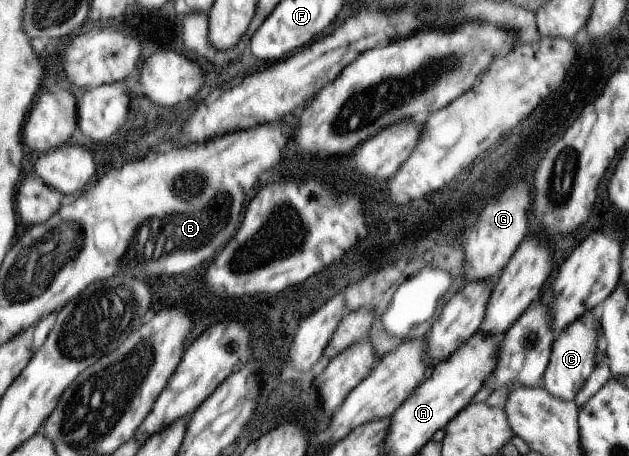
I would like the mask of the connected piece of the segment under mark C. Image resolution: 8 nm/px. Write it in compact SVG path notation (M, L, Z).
M590 310L586 315L578 317L566 329L555 336L549 353L546 369L543 371L540 384L552 397L560 401L573 401L576 393L594 369L594 351L598 346L596 342L600 337L601 329L599 316L596 310Z

